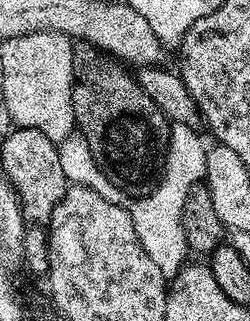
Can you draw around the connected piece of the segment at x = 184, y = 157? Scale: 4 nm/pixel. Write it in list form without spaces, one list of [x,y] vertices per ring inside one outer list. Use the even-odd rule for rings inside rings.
[[[180,123],[171,125],[168,148],[156,186],[127,207],[143,250],[166,280],[175,278],[187,261],[186,254],[188,255],[190,249],[183,234],[184,203],[193,184],[203,181],[206,175],[207,145],[204,146],[200,139],[187,134],[187,127]]]

